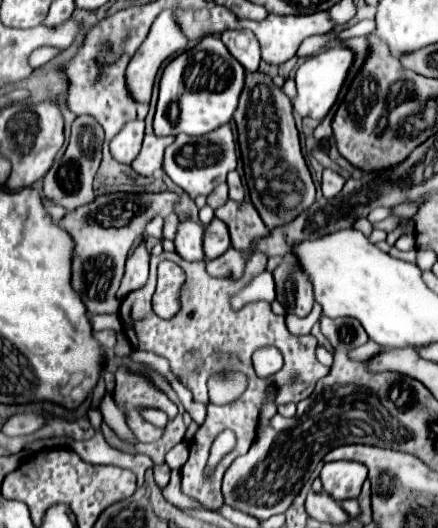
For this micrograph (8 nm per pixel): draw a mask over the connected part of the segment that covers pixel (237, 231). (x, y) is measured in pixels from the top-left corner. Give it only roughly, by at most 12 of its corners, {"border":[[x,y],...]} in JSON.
{"border":[[230,199],[216,209],[228,225],[234,249],[248,249],[268,235],[248,201]]}

